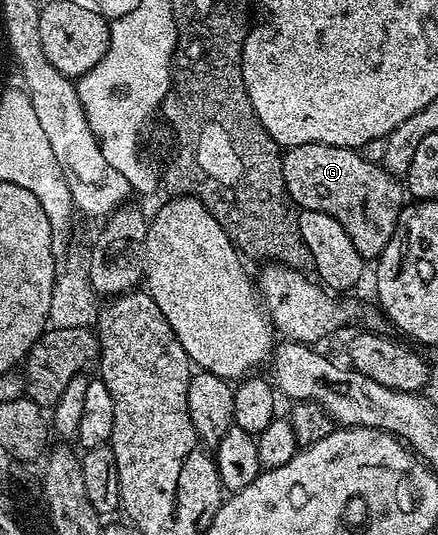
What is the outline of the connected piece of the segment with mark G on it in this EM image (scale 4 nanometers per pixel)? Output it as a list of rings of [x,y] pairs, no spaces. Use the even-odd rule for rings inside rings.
[[[317,142],[290,146],[283,151],[282,176],[289,198],[300,210],[334,216],[360,255],[376,260],[394,236],[398,216],[406,205],[406,190],[379,161],[371,162],[360,154],[356,148]]]

